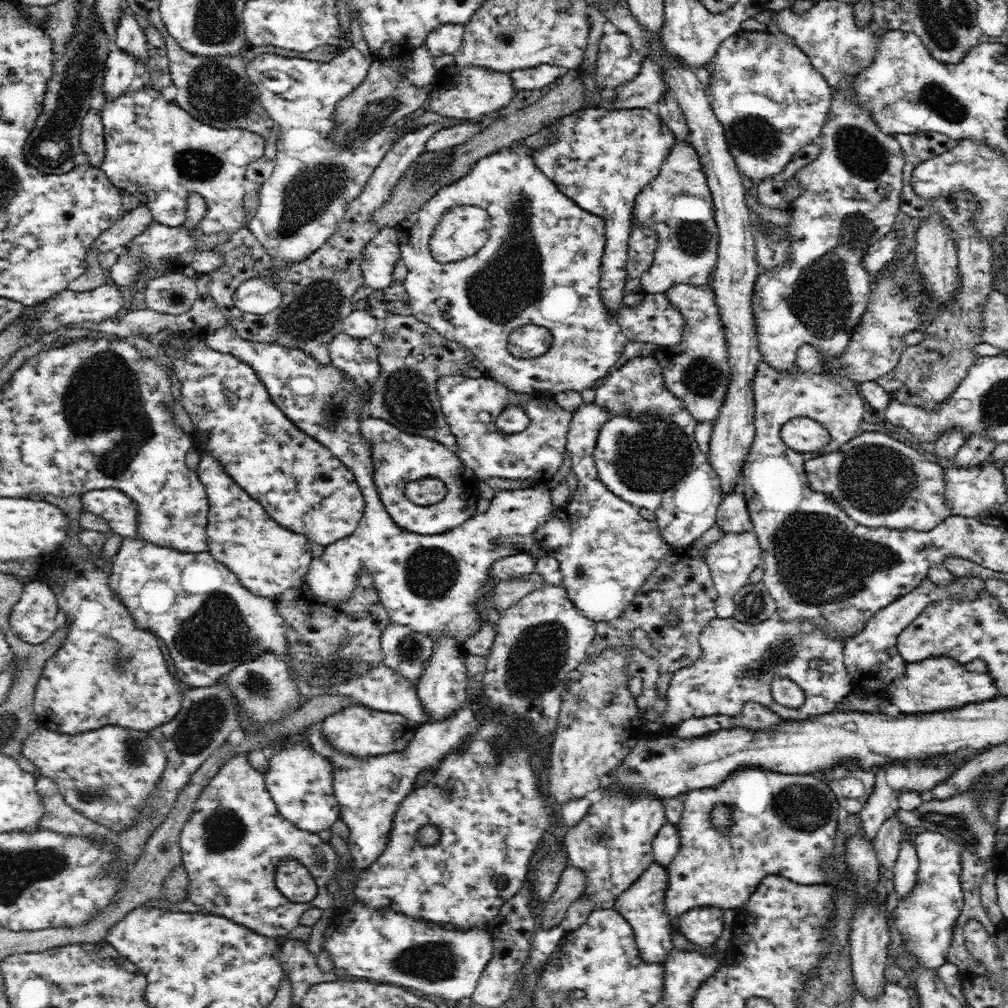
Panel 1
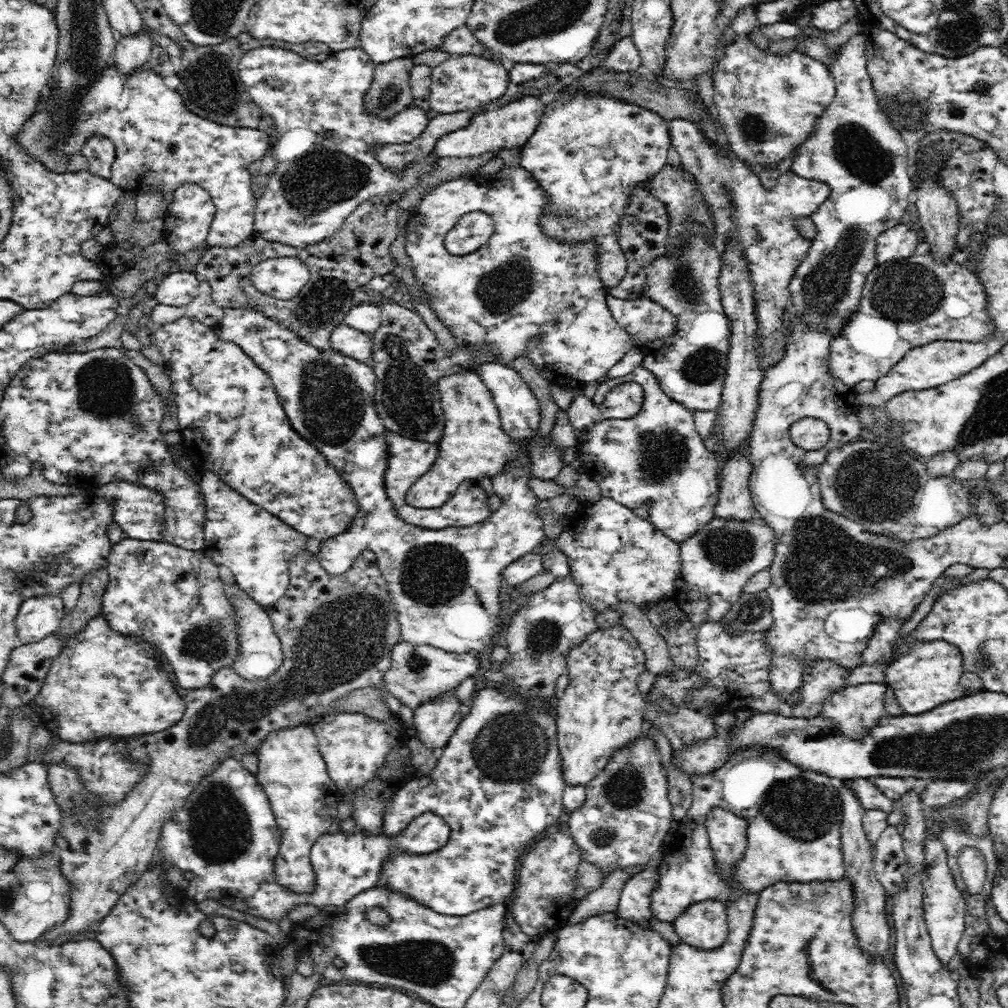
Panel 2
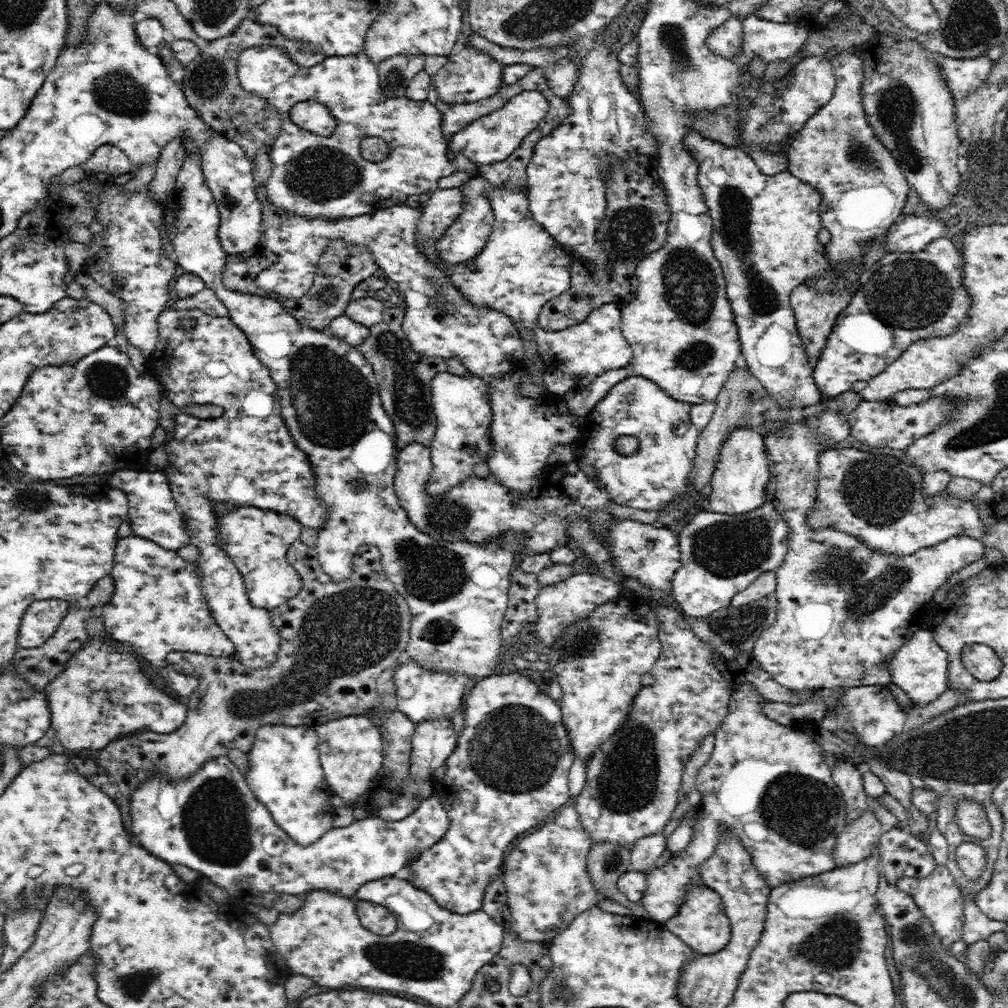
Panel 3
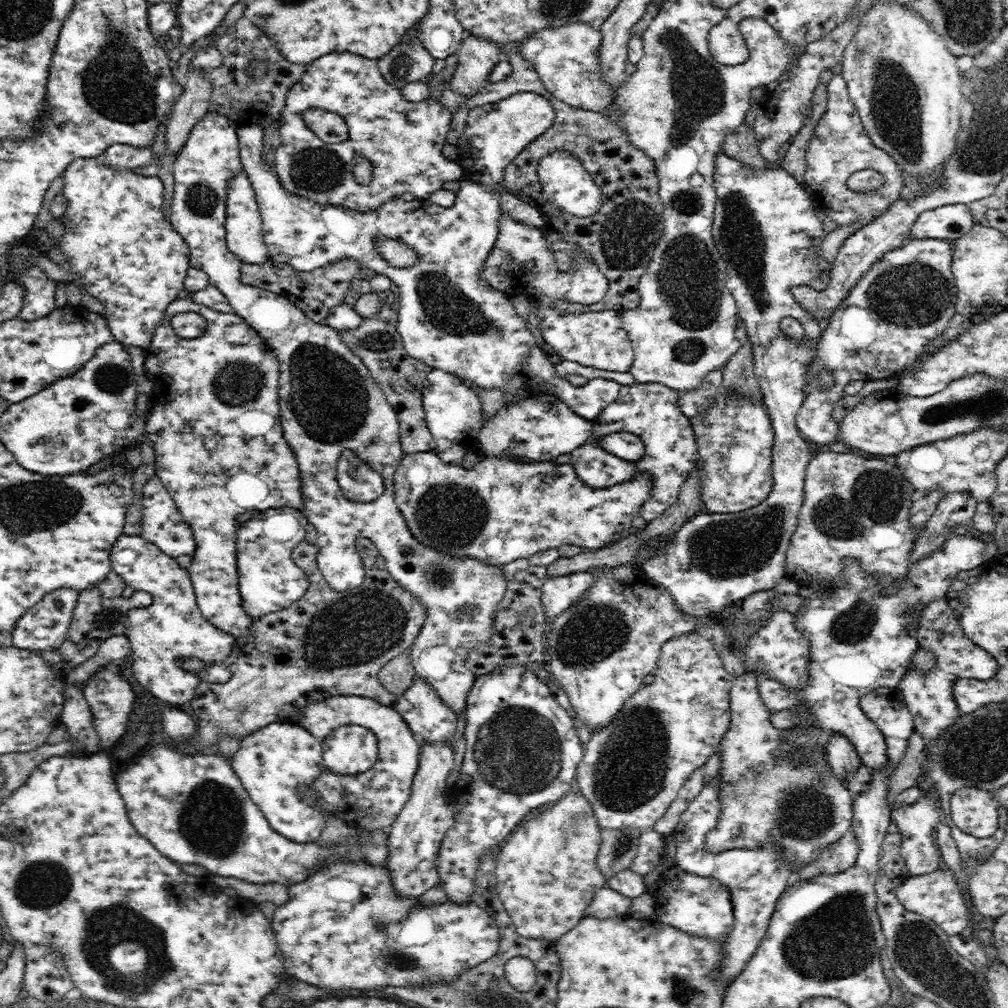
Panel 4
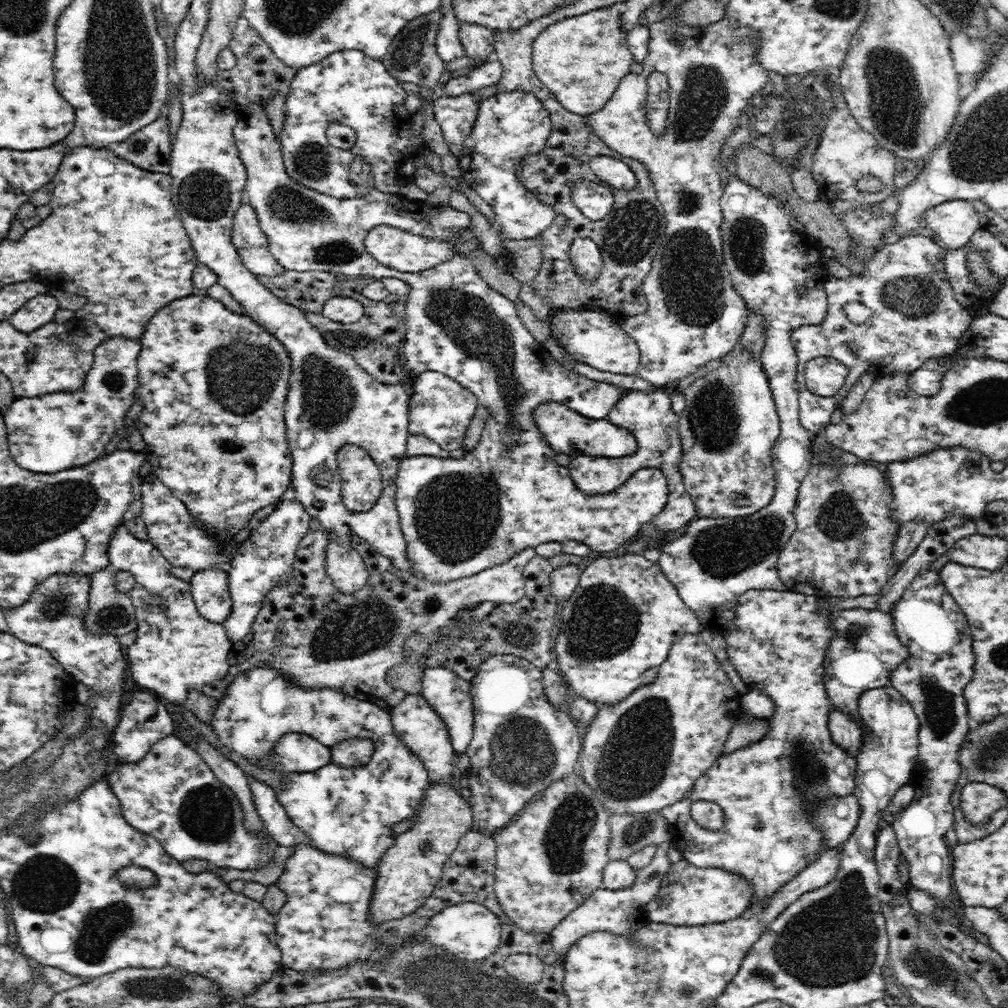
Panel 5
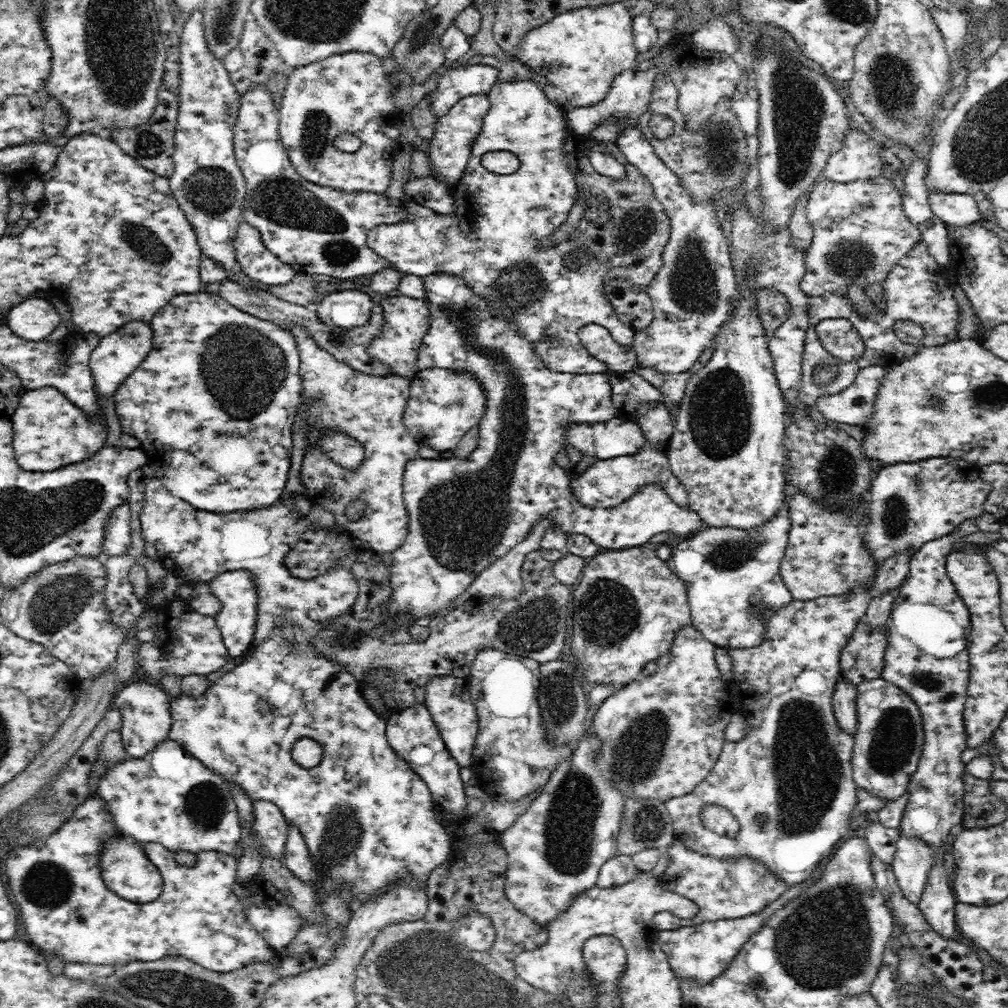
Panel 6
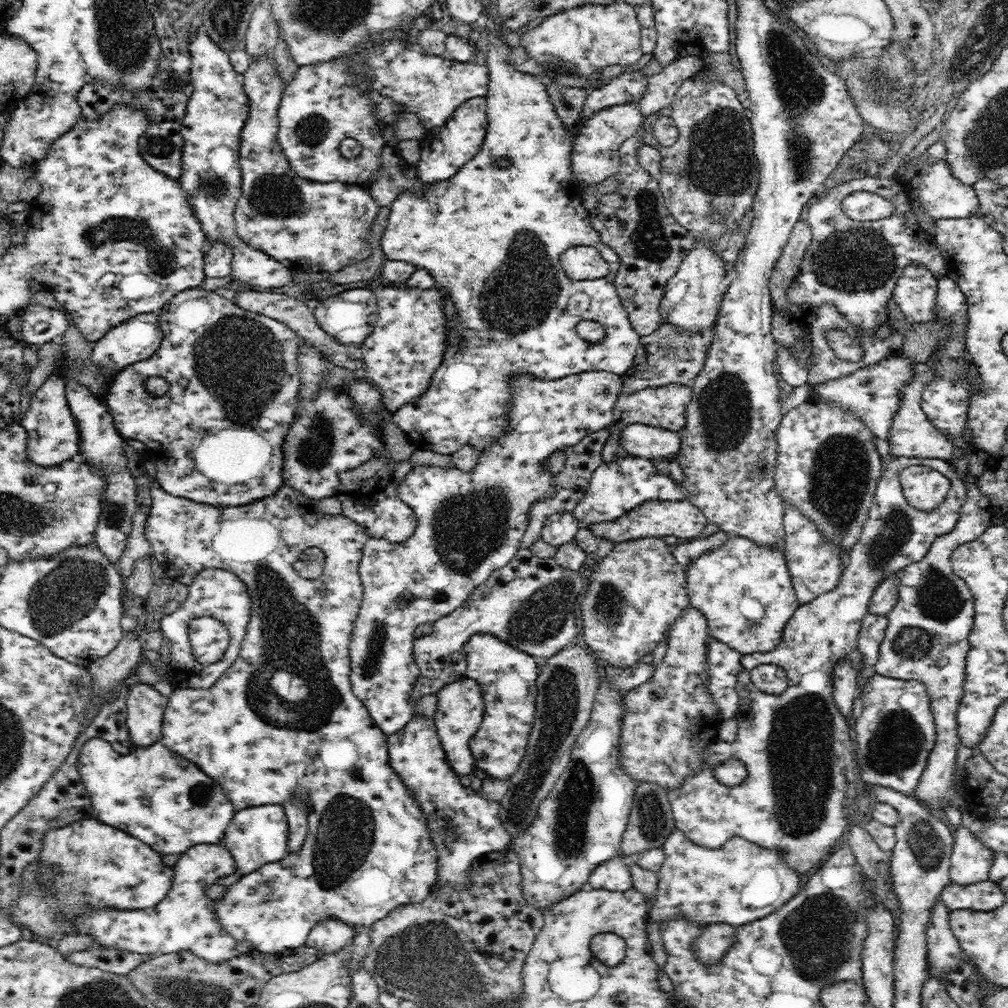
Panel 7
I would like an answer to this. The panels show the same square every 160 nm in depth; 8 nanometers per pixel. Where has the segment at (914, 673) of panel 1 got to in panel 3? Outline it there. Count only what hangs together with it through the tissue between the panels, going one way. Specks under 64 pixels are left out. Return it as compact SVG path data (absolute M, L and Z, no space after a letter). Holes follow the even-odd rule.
M920 627L898 648L888 667L893 684L898 685L908 695L914 706L928 706L949 690L948 665L948 653L934 640L930 628Z

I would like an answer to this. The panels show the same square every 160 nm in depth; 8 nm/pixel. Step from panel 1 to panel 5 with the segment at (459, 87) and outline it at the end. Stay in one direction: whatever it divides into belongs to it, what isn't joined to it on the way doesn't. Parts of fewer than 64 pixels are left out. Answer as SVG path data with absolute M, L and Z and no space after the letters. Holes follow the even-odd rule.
M462 23L459 28L459 41L464 47L464 56L482 60L482 64L494 57L494 33L485 26Z

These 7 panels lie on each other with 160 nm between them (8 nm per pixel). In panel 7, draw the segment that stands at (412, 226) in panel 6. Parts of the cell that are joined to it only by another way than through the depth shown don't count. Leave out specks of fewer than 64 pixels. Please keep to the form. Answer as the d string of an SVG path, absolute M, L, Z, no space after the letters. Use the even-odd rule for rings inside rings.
M502 27L488 31L488 51L487 67L489 70L489 83L487 93L487 130L484 142L476 156L472 157L452 178L442 180L437 183L425 183L423 186L422 196L415 196L414 193L400 193L397 200L390 206L390 215L384 235L380 241L385 258L390 261L402 261L408 264L414 264L417 268L426 270L434 277L436 287L450 295L456 308L456 329L462 337L462 344L459 349L451 352L442 361L442 364L436 368L432 374L432 380L422 396L416 396L414 400L408 400L404 406L400 406L393 413L393 420L407 434L410 442L416 446L417 450L431 450L440 454L449 454L456 452L460 446L471 444L474 448L482 451L488 448L492 442L504 436L508 430L508 412L510 412L510 376L512 374L532 374L538 380L558 380L564 376L580 374L588 371L610 371L617 375L624 375L632 366L637 348L640 344L640 336L634 331L624 305L618 297L616 286L613 280L620 269L620 258L616 251L602 244L598 232L591 226L591 217L585 210L581 198L581 189L576 184L574 173L572 172L572 163L570 162L571 150L575 135L569 132L564 126L563 119L557 114L556 109L551 101L550 84L544 76L521 73L512 67L508 61L508 56L512 47L506 43L506 38L502 37ZM504 158L507 161L505 167L498 167L494 160ZM582 245L584 247L596 247L602 256L602 259L609 265L609 274L607 276L595 279L594 281L573 281L562 269L560 263L561 254L567 248ZM580 321L594 321L602 324L606 329L606 336L602 342L591 344L582 337L578 336L577 324Z

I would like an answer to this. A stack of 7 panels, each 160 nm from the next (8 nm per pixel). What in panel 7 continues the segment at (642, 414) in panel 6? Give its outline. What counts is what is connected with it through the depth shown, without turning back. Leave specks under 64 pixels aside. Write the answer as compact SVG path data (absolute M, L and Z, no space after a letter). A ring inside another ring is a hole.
M630 455L600 464L591 475L586 492L572 513L583 526L590 526L594 522L616 520L646 500L677 501L684 500L688 496L686 487L660 474L650 459Z

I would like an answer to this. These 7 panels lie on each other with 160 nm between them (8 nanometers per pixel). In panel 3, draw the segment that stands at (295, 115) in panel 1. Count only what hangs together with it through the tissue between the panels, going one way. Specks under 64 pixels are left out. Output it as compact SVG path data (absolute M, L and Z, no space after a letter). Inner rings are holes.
M264 45L246 48L246 50L240 53L236 66L238 80L242 87L244 87L244 90L252 95L266 97L268 103L272 103L272 106L280 111L282 126L279 135L274 139L272 146L269 148L270 160L272 161L272 172L267 178L264 187L266 187L269 204L272 204L273 208L277 208L277 212L283 212L285 216L300 216L301 218L308 218L309 220L348 220L356 216L371 214L378 210L391 208L404 203L409 196L422 195L426 194L426 192L433 193L438 189L439 178L450 176L450 174L454 174L454 172L457 171L456 167L452 165L452 161L447 159L448 156L446 156L446 152L448 152L448 138L442 135L442 127L440 127L440 124L442 124L442 114L440 110L427 99L424 101L417 101L401 97L393 99L384 97L382 87L379 83L377 64L372 62L366 53L362 54L360 52L360 54L348 56L328 56L320 64L316 64L316 66L302 68L290 58L290 55L285 50L276 46ZM304 101L316 101L328 107L328 110L334 115L334 119L336 119L336 130L332 132L332 136L318 136L309 131L307 132L303 128L300 128L290 118L291 107L296 103ZM366 137L378 137L389 144L389 153L384 161L380 163L370 163L369 160L366 160L361 155L361 142Z

